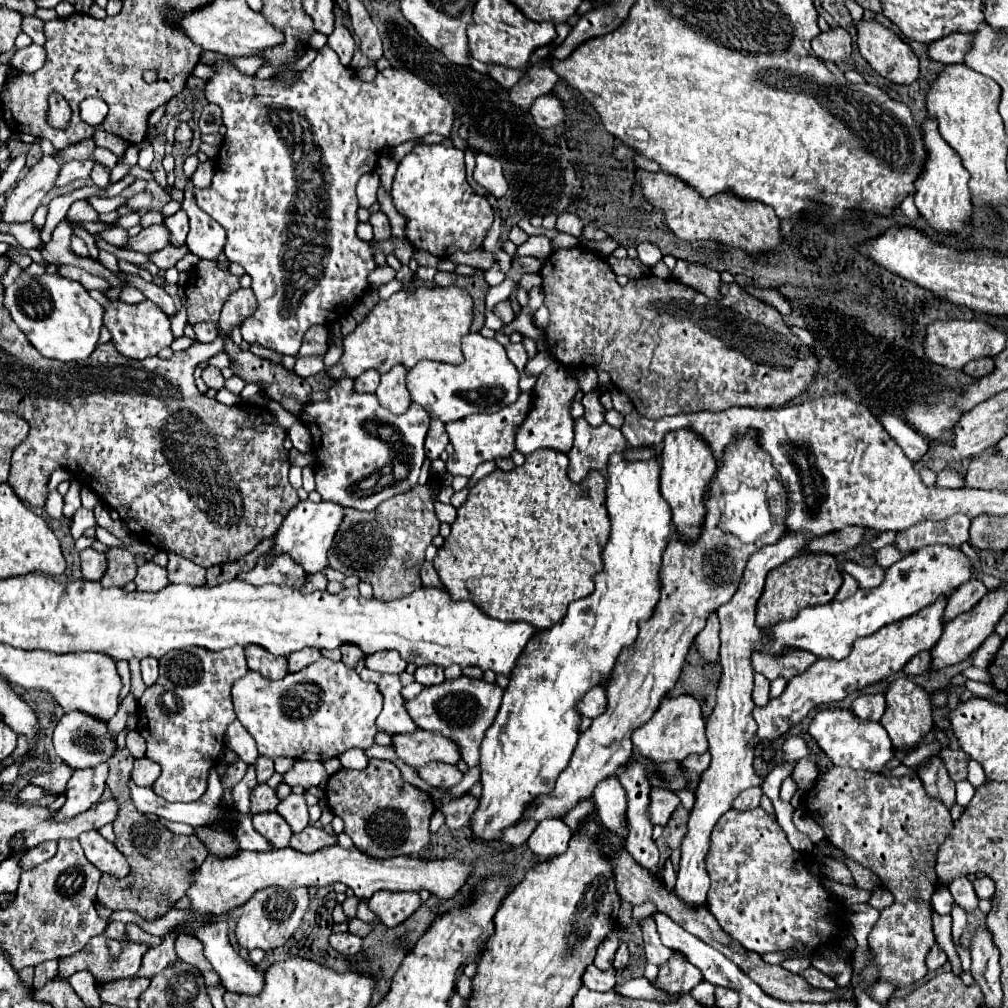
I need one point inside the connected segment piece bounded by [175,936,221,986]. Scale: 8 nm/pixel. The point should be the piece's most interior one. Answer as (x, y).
(188, 949)

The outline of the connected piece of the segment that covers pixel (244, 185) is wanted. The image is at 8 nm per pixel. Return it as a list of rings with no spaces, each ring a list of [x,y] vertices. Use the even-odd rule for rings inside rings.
[[[323,46],[315,60],[297,76],[295,82],[287,82],[279,76],[269,78],[269,80],[257,80],[255,76],[247,76],[241,74],[231,62],[227,60],[219,60],[213,62],[213,76],[207,80],[205,84],[205,98],[209,102],[219,104],[219,108],[223,110],[223,124],[227,128],[227,134],[223,138],[223,146],[219,150],[219,156],[215,160],[215,176],[211,180],[211,186],[205,190],[195,188],[193,196],[197,206],[207,212],[211,218],[215,218],[227,232],[227,242],[225,242],[225,256],[229,262],[237,262],[245,268],[245,272],[253,278],[251,282],[251,290],[257,298],[257,310],[253,316],[249,316],[243,324],[241,324],[241,336],[247,344],[261,344],[265,348],[271,348],[279,354],[287,354],[287,356],[297,356],[303,334],[307,332],[309,326],[321,324],[321,326],[331,326],[333,320],[339,320],[343,314],[347,314],[355,300],[359,300],[367,290],[367,276],[375,270],[375,260],[373,260],[373,252],[369,242],[363,242],[357,238],[355,228],[357,228],[357,196],[355,196],[355,186],[357,180],[367,174],[373,172],[377,166],[377,160],[381,156],[381,150],[385,146],[399,146],[407,140],[415,140],[421,138],[429,132],[437,132],[441,136],[449,136],[451,132],[451,124],[453,124],[453,108],[451,104],[441,96],[441,92],[435,86],[429,86],[427,82],[423,82],[421,78],[417,78],[415,74],[409,74],[407,70],[397,70],[397,68],[387,68],[377,72],[373,82],[363,82],[353,68],[345,68],[339,62],[339,56],[335,54],[335,50],[331,50],[329,46]]]

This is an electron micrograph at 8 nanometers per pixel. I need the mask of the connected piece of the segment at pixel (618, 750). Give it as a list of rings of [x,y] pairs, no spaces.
[[[749,432],[749,436],[741,436],[741,442],[731,444],[725,454],[723,454],[723,464],[717,470],[715,478],[709,484],[707,490],[707,516],[705,516],[705,526],[697,542],[683,542],[679,536],[673,536],[665,554],[663,554],[663,566],[661,566],[661,596],[657,602],[657,610],[653,610],[653,616],[639,626],[639,634],[635,638],[635,644],[621,650],[617,664],[613,668],[613,680],[607,684],[607,710],[593,720],[593,724],[581,734],[573,758],[569,766],[559,774],[557,784],[553,788],[553,798],[545,800],[543,804],[533,804],[525,812],[527,818],[535,818],[537,822],[545,818],[561,818],[565,812],[569,812],[577,802],[591,798],[593,788],[605,780],[607,776],[615,774],[621,766],[625,766],[633,754],[633,744],[631,744],[631,734],[649,720],[649,714],[653,714],[659,708],[659,702],[663,696],[675,686],[687,650],[693,642],[693,638],[701,632],[701,628],[707,622],[707,616],[717,610],[721,604],[727,604],[733,594],[737,592],[741,574],[745,570],[745,564],[751,554],[755,554],[761,546],[777,542],[783,532],[785,532],[785,518],[775,518],[773,512],[787,512],[787,494],[785,486],[781,482],[781,476],[771,464],[771,456],[765,454],[757,442],[755,434]]]

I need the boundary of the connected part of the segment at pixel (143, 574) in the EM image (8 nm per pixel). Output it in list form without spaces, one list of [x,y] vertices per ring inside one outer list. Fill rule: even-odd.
[[[147,562],[137,570],[135,584],[137,584],[137,590],[141,590],[141,592],[159,592],[169,584],[167,570],[159,568],[153,562]]]

